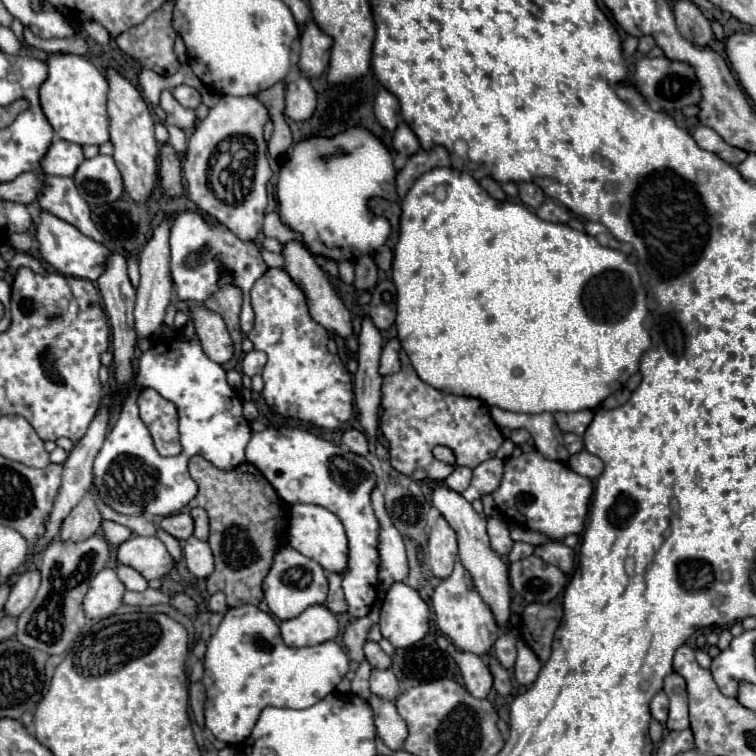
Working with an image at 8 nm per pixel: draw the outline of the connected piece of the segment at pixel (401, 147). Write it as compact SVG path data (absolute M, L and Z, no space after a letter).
M400 123L394 131L394 137L392 137L392 145L398 153L410 157L414 155L418 149L420 149L420 143L418 143L418 137L412 133L412 129L408 129L406 123Z

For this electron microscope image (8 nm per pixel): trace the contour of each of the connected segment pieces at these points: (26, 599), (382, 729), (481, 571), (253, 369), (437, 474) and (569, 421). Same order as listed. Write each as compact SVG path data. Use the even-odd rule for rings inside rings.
M28 569L24 571L12 591L10 591L10 597L6 601L6 615L20 615L30 603L32 603L32 597L36 595L36 589L40 587L40 571L38 569Z
M372 695L370 705L374 709L374 719L376 719L376 727L378 727L378 737L394 751L402 749L402 743L408 737L408 727L406 721L398 715L396 705L390 701L384 701L376 695Z
M436 483L432 487L432 505L442 513L442 517L448 521L448 525L456 531L458 535L458 547L460 547L460 561L462 565L470 571L476 589L480 591L482 599L488 603L492 609L496 623L504 629L512 629L508 619L510 619L510 583L508 583L508 567L506 563L490 549L490 539L486 535L486 519L480 517L472 503L468 503L460 493L448 489L446 485Z
M252 349L250 353L246 353L244 359L242 359L242 371L246 375L250 375L250 377L262 373L264 365L266 365L266 353L260 353L256 349Z
M400 351L402 369L394 375L386 375L382 383L382 407L384 415L380 421L382 433L390 443L390 463L400 473L412 477L412 479L432 479L432 481L444 481L454 467L470 467L474 469L486 459L492 459L498 451L498 445L502 445L504 437L498 429L498 425L492 421L488 405L484 405L482 413L482 401L474 397L460 397L460 395L446 395L416 375L414 367L410 365L410 359L404 351ZM436 445L448 447L456 463L440 463L434 459L432 449Z
M576 411L576 413L556 413L554 415L558 427L564 433L576 433L582 435L586 431L586 427L592 421L592 411Z

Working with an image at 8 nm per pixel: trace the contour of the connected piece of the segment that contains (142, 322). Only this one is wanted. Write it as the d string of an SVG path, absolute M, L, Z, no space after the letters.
M168 213L160 225L152 231L152 237L148 239L144 251L140 253L140 285L138 285L138 299L134 309L134 329L138 335L138 341L148 339L152 333L156 333L162 327L162 321L166 317L166 309L170 305L170 297L174 291L174 281L170 275L170 249L168 249L168 237L172 227L172 213Z

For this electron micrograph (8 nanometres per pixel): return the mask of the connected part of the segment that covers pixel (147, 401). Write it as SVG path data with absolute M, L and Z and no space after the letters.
M144 389L138 397L140 417L152 433L160 455L178 455L182 451L178 435L178 411L176 405L164 399L154 389Z

